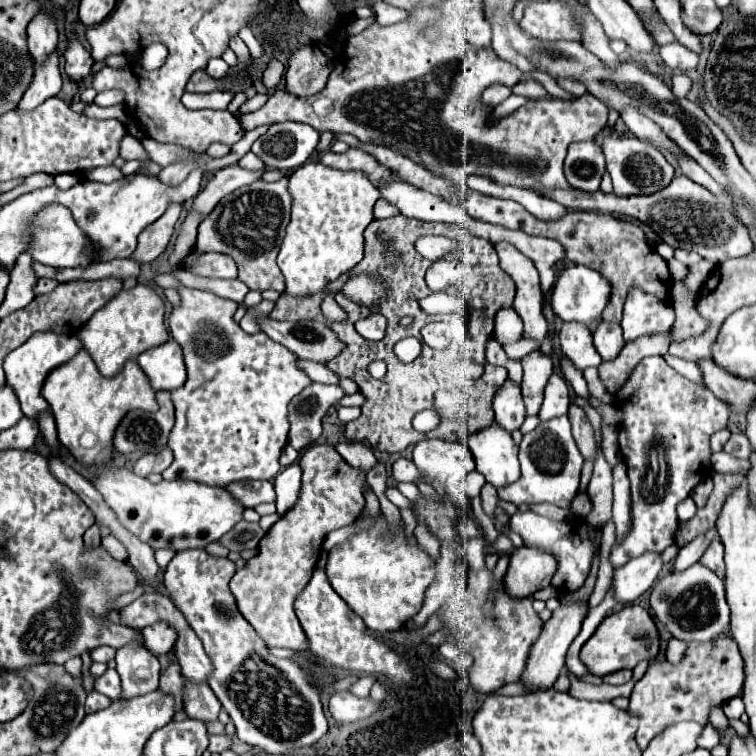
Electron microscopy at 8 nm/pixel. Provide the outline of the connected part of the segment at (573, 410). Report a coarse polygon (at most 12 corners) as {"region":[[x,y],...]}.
{"region":[[571,404],[573,438],[585,460],[595,462],[597,442],[585,410]]}

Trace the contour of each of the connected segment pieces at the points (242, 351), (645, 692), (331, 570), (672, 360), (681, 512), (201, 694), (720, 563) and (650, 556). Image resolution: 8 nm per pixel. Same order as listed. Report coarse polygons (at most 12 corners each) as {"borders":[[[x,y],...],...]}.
{"borders":[[[181,288],[167,480],[273,480],[297,356]],[[735,640],[689,644],[683,664],[649,664],[629,712],[639,748],[743,688]],[[387,522],[333,548],[325,572],[369,630],[397,632],[437,570]],[[665,354],[671,368],[683,374],[693,384],[707,388],[701,368],[687,360]],[[691,498],[677,508],[679,522],[689,522],[697,508]],[[187,684],[185,712],[201,722],[219,720],[221,702],[209,684]],[[713,540],[701,558],[721,580],[725,578],[725,560],[721,540]],[[655,552],[613,574],[613,598],[631,604],[653,586],[661,568]]]}

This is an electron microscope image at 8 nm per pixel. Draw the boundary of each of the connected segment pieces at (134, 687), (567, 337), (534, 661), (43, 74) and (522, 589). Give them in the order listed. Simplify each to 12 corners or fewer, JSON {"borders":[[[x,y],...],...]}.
{"borders":[[[139,644],[117,650],[117,700],[157,690],[161,666]],[[563,324],[559,346],[577,370],[601,364],[591,332]],[[561,606],[531,650],[523,682],[549,688],[587,608]],[[59,58],[35,72],[17,106],[31,112],[61,90]],[[543,548],[511,552],[507,592],[531,596],[551,584],[557,560]]]}

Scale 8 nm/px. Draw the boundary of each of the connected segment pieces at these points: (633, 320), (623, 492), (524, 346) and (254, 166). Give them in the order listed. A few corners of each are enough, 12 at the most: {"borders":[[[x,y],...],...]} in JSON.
{"borders":[[[631,288],[621,320],[625,342],[667,332],[671,304]],[[621,462],[613,470],[613,520],[617,532],[629,524],[629,480]],[[522,339],[507,344],[505,352],[513,360],[538,349],[536,341]],[[253,154],[239,160],[239,166],[255,172],[265,170],[265,164]]]}

